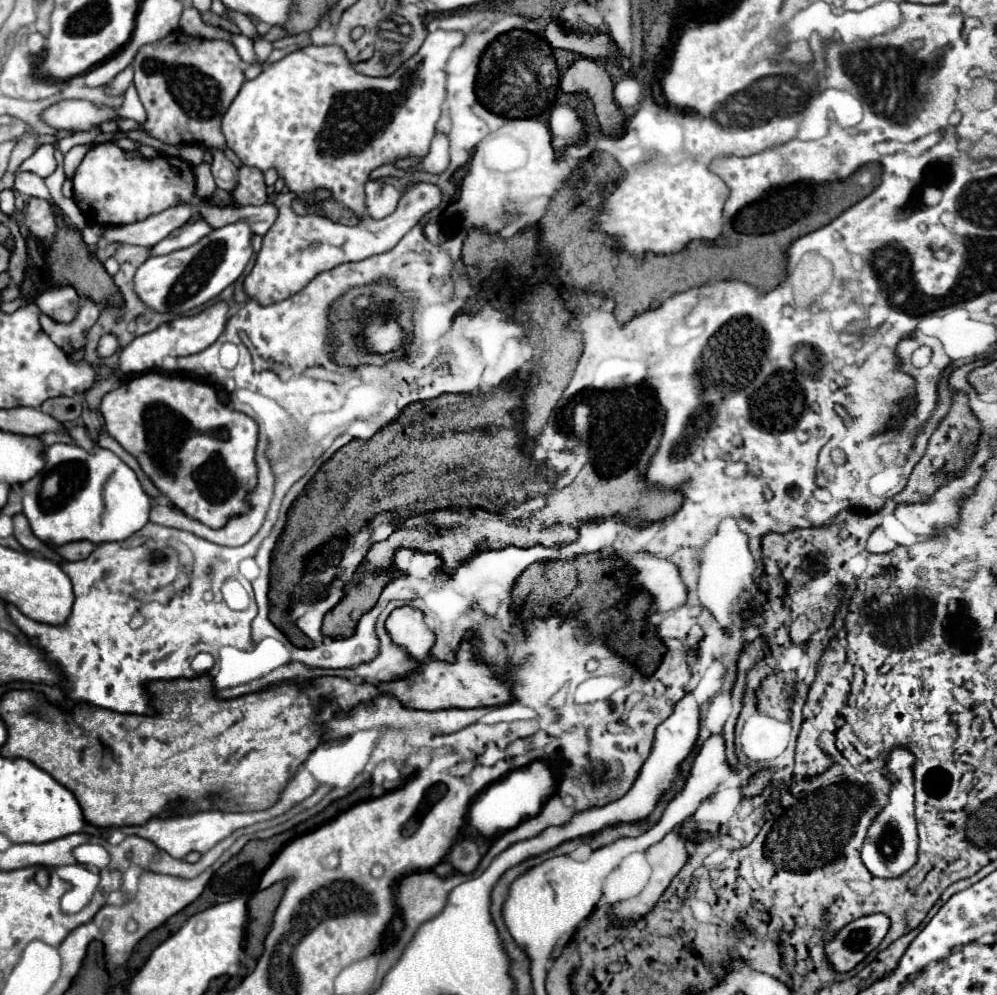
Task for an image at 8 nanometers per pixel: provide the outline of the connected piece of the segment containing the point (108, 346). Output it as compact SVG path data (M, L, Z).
M102 335L100 341L98 341L98 347L96 347L96 353L102 355L102 357L110 357L112 353L118 353L120 351L120 343L116 339L116 335Z

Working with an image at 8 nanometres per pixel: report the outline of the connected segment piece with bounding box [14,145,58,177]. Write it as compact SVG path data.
M42 145L34 155L30 155L16 171L14 175L22 173L22 171L30 171L30 173L36 173L40 177L48 177L54 169L56 169L56 159L54 159L54 147L52 145Z

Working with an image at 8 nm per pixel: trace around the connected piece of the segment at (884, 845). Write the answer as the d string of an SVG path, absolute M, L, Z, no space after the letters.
M896 747L890 753L888 763L884 767L884 771L888 773L888 777L892 781L890 801L878 813L874 823L870 825L868 835L864 839L864 847L862 847L862 863L876 877L884 877L884 879L900 877L900 875L904 875L904 871L912 869L918 861L918 841L920 839L918 839L916 819L914 819L914 785L912 785L914 775L912 775L912 765L914 765L914 755L904 747Z

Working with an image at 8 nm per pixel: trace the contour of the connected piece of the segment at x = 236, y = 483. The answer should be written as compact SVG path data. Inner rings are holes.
M150 371L106 393L98 411L104 417L106 431L138 459L152 483L188 517L212 529L222 529L232 517L238 517L250 509L248 495L258 483L258 467L254 459L258 445L258 423L252 417L222 405L211 384L181 375L162 375L158 371Z

